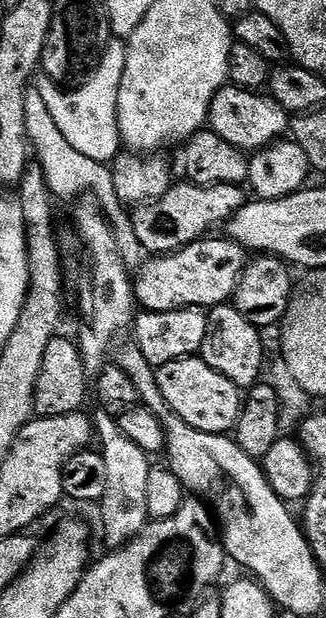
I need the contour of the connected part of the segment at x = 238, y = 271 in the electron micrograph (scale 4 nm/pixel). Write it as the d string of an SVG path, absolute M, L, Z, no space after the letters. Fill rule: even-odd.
M202 238L183 246L178 252L154 255L135 273L133 295L146 312L176 308L215 308L232 301L233 291L247 263L246 249L228 238Z

